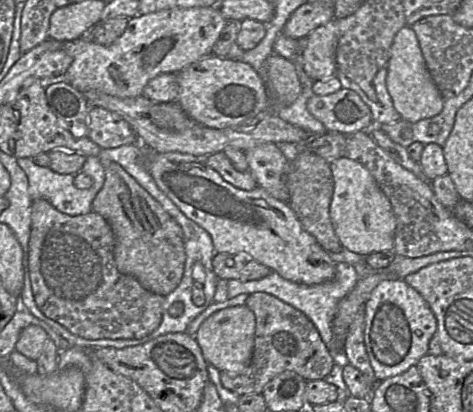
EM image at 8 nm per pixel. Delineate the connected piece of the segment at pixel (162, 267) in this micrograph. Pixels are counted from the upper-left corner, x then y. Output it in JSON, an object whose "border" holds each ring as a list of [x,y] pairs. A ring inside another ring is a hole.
{"border":[[[119,164],[105,167],[105,182],[92,201],[92,212],[101,215],[114,235],[114,262],[122,274],[136,278],[146,290],[162,296],[181,281],[185,265],[183,230],[131,175]]]}

